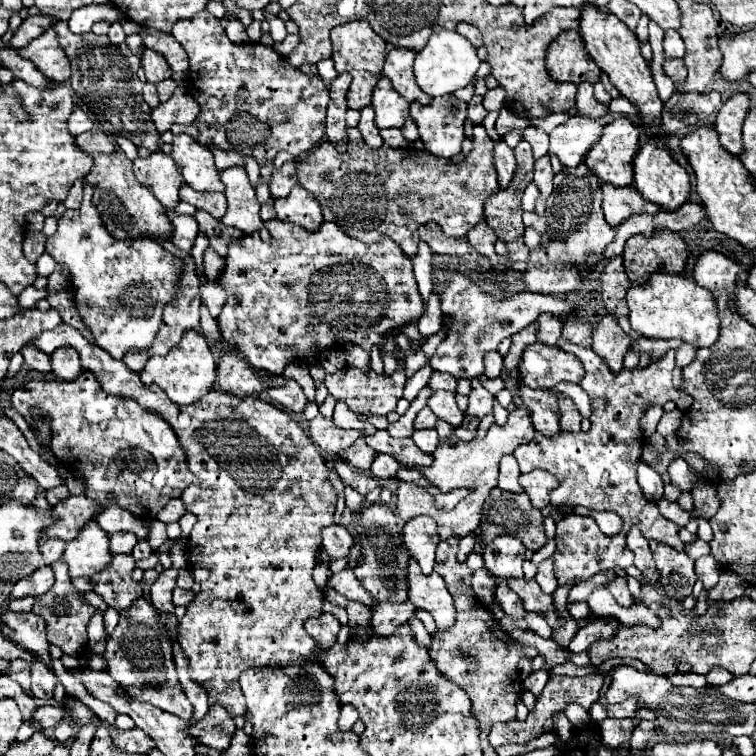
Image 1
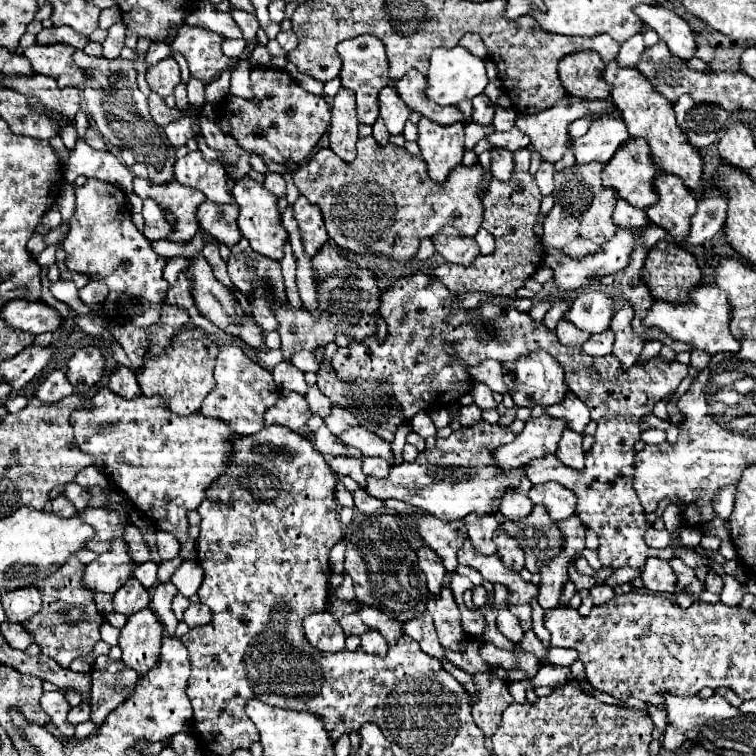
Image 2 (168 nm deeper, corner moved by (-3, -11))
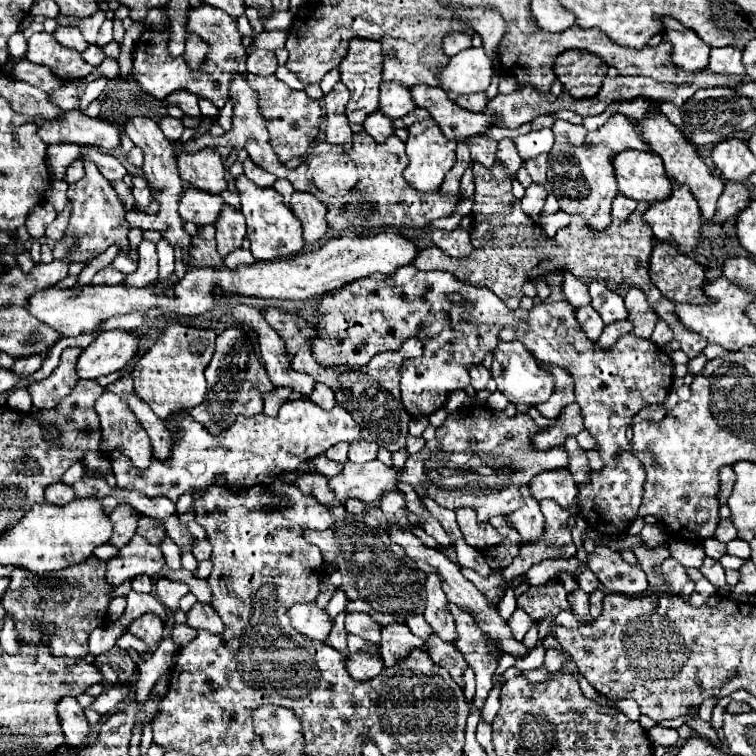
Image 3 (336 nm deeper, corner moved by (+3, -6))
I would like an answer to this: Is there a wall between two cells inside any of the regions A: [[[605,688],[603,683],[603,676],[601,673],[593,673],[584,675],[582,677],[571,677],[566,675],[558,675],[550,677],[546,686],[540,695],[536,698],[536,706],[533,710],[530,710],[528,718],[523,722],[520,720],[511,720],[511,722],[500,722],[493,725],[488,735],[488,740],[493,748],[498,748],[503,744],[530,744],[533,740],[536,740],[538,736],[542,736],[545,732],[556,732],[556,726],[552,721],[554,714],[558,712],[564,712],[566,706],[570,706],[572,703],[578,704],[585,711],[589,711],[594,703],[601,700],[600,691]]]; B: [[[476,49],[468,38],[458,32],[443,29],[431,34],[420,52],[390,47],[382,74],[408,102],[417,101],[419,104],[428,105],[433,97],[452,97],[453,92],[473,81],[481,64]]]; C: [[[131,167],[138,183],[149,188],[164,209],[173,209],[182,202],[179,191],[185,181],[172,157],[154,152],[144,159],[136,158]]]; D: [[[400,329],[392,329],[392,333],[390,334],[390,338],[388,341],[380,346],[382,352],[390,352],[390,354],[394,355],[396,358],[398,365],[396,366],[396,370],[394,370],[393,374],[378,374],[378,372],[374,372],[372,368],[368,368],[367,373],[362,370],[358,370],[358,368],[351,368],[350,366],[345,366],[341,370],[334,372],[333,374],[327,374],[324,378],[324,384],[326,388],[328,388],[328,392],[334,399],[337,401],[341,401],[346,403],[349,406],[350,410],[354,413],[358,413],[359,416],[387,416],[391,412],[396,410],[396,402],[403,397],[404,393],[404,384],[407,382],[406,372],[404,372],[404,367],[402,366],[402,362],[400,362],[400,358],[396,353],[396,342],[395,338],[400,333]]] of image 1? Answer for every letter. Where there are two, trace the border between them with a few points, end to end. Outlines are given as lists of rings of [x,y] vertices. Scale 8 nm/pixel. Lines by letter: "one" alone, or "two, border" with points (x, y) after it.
A: one
B: two, border (416, 53), (412, 65), (415, 82), (432, 97)
C: one
D: one

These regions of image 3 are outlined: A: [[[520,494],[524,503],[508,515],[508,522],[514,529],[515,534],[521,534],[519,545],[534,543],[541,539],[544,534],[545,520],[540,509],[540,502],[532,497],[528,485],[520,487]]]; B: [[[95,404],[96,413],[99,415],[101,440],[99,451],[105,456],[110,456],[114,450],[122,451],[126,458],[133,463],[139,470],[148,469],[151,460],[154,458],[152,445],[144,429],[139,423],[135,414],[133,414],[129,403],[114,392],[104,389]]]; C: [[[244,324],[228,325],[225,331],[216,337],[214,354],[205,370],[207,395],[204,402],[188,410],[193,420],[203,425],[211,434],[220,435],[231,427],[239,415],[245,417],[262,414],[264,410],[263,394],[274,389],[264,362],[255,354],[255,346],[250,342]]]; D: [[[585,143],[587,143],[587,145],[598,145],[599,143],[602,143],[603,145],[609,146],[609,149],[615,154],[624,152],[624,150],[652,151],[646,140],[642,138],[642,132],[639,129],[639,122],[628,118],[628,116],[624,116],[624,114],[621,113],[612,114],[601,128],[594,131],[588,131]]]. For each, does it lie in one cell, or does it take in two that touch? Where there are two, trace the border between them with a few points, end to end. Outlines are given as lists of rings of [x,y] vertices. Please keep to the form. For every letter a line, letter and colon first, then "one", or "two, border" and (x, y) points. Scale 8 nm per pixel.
A: one
B: one
C: one
D: one

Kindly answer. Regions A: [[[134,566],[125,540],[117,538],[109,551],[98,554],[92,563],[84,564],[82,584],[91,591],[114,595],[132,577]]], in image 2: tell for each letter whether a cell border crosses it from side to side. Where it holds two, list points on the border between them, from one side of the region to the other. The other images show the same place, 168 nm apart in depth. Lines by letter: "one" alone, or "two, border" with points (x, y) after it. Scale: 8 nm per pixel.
A: one

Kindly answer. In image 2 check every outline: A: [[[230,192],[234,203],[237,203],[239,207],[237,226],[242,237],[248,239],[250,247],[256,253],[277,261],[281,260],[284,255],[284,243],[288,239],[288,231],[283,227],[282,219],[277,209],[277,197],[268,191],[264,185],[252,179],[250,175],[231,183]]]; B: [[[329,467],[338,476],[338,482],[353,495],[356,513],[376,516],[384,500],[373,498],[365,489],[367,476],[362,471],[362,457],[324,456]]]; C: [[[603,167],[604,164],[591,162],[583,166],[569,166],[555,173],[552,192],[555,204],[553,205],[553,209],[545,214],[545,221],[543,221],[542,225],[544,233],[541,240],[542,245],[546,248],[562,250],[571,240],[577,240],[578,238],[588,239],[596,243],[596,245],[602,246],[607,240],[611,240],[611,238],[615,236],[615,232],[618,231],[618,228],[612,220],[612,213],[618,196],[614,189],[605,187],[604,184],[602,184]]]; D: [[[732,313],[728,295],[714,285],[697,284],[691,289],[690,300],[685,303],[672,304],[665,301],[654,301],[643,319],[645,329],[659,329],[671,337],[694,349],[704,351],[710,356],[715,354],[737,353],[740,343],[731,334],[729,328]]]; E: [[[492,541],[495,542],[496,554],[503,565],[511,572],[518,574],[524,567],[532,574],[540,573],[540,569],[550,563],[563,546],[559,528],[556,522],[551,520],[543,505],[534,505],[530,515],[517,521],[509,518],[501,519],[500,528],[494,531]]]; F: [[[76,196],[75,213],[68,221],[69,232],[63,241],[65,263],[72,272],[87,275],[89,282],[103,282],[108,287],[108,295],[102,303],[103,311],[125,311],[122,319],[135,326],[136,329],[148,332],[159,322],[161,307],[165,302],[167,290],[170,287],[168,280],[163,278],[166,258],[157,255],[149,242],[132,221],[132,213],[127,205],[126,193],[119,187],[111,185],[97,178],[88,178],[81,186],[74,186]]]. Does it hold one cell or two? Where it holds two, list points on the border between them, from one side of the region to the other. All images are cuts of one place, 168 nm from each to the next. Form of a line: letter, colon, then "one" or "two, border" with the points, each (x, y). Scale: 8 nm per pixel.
A: one
B: two, border (338, 476), (348, 475), (364, 488)
C: one
D: one
E: two, border (499, 529), (508, 534), (522, 550), (525, 566)
F: one

